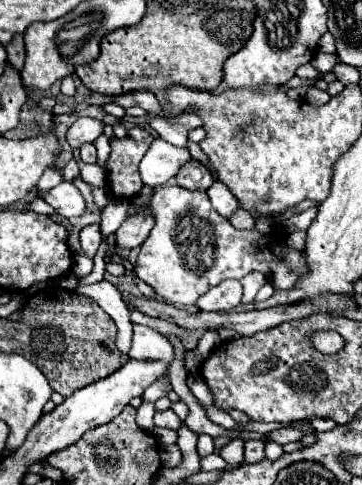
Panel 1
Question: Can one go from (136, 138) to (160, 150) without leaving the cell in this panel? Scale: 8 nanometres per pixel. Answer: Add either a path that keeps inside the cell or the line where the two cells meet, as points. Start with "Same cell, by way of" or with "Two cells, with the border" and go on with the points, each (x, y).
Two cells, with the border (144, 184), (139, 173), (139, 165), (154, 139)

